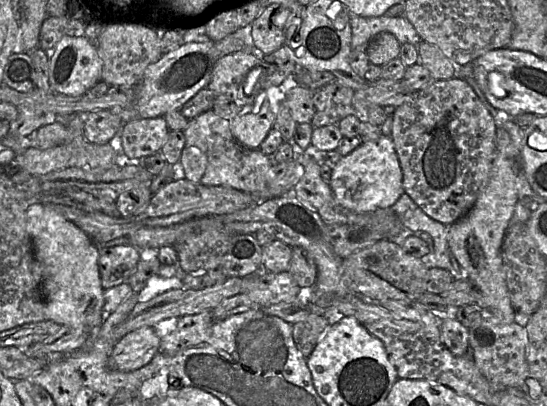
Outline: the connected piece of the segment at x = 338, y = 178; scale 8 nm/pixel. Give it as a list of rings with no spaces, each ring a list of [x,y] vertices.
[[[381,135],[371,141],[364,141],[346,156],[342,156],[332,169],[329,186],[334,199],[344,208],[357,213],[371,213],[391,208],[404,193],[403,173],[395,145],[390,136]]]

